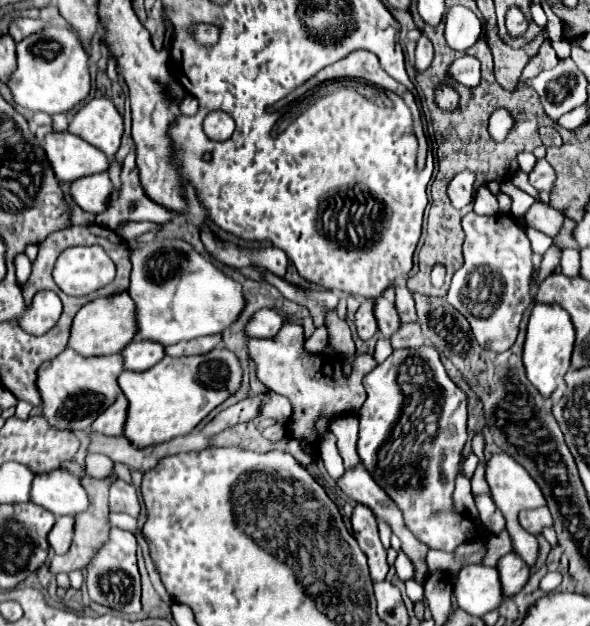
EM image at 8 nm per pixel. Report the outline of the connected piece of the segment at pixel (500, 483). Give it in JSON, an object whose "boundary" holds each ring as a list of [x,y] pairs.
{"boundary":[[[498,452],[494,454],[488,462],[486,462],[486,482],[490,486],[490,496],[494,500],[494,504],[500,508],[500,512],[506,518],[506,529],[510,532],[510,537],[514,540],[514,550],[520,552],[520,556],[534,566],[537,561],[539,545],[535,536],[524,530],[518,522],[518,512],[524,508],[540,508],[544,506],[544,496],[538,488],[538,484],[530,478],[530,474],[508,454]]]}

